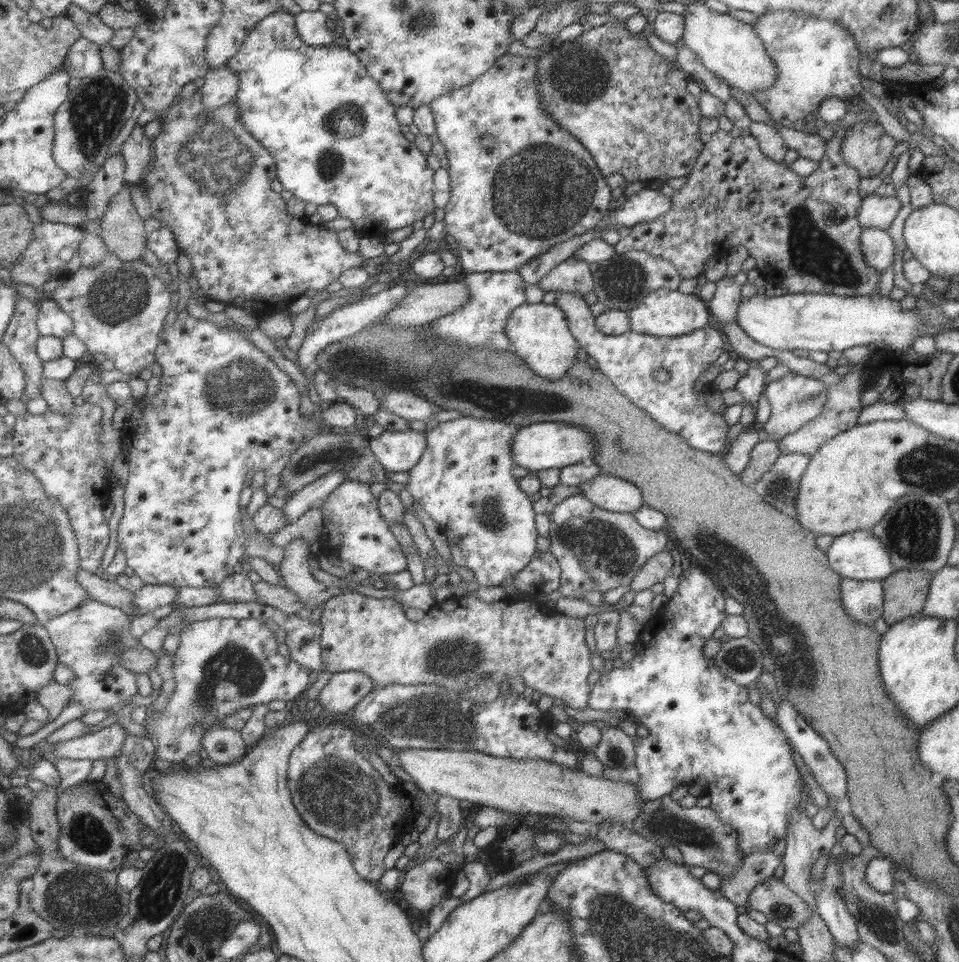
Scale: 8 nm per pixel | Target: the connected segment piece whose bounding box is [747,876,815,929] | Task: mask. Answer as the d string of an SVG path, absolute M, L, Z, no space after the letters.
M773 876L758 882L749 891L747 902L751 909L761 912L769 922L784 929L796 929L815 911Z

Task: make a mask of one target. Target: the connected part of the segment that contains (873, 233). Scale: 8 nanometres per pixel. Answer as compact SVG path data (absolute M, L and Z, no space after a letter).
M862 228L860 247L865 262L881 274L893 262L894 245L886 230Z

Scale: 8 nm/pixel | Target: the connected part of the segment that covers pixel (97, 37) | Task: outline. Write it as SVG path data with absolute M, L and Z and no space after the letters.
M72 3L68 10L69 15L71 15L70 20L77 25L84 38L96 42L99 46L111 46L110 40L113 39L117 30L109 28L107 24L101 22L99 16L86 12L79 5Z

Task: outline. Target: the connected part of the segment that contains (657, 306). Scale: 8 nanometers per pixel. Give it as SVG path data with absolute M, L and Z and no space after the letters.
M666 288L650 292L628 312L629 331L650 334L654 337L678 337L707 325L710 319L711 314L708 306L698 296Z

